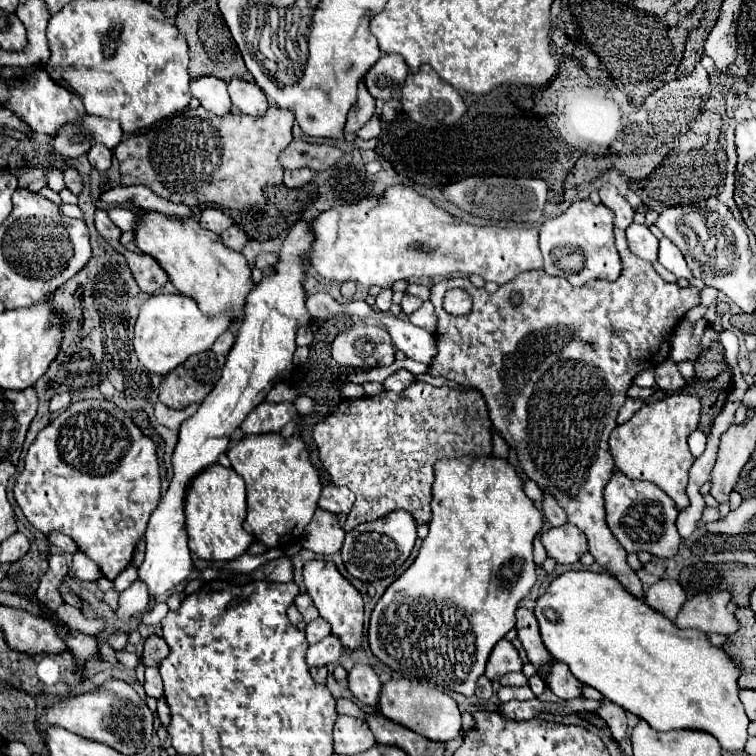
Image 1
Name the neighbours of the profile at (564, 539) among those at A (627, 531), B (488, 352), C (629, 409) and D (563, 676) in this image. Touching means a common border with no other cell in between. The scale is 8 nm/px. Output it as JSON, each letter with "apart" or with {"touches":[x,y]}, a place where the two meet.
{"A":"apart","B":{"touches":[581,532]},"C":"apart","D":"apart"}

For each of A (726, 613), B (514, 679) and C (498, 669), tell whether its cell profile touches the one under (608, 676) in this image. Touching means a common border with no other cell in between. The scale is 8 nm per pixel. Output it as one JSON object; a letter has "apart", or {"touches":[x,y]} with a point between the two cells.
{"A":{"touches":[691,628]},"B":"apart","C":"apart"}

